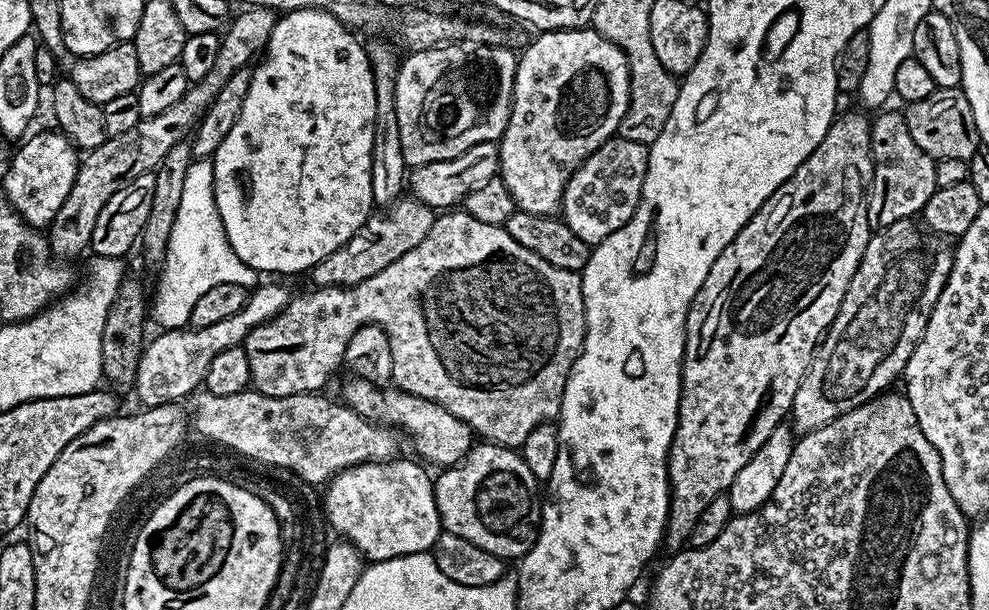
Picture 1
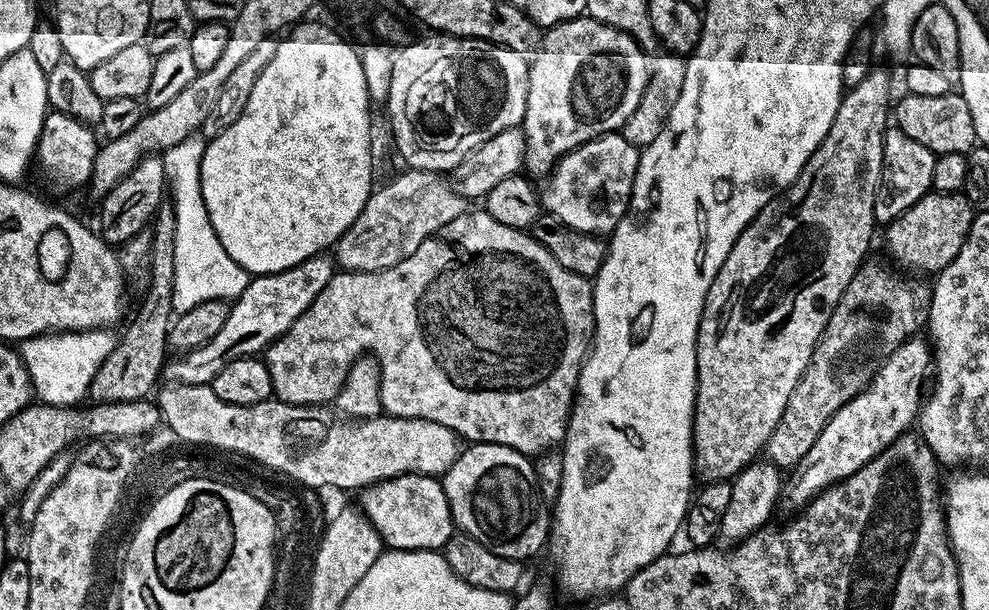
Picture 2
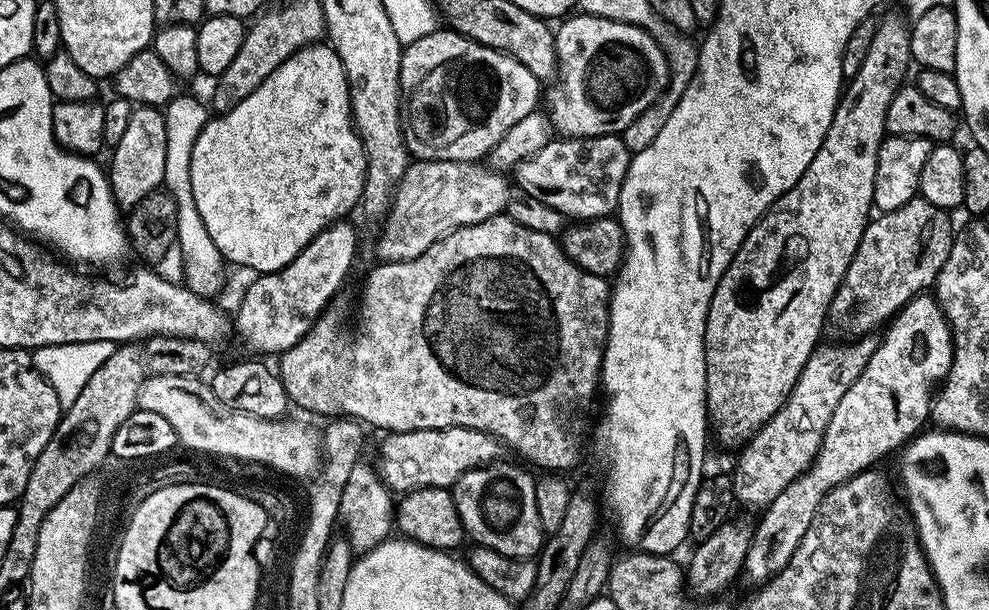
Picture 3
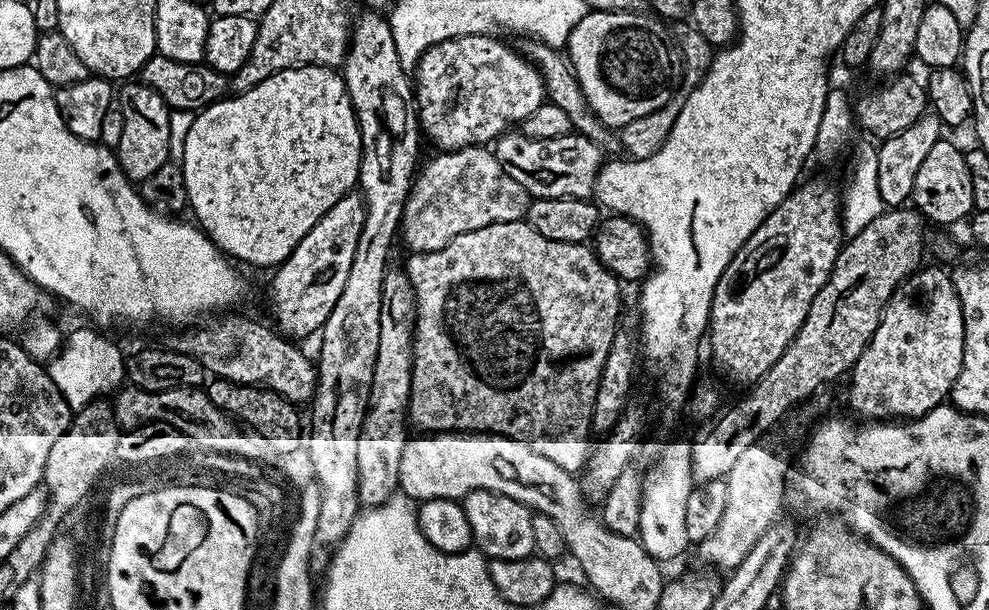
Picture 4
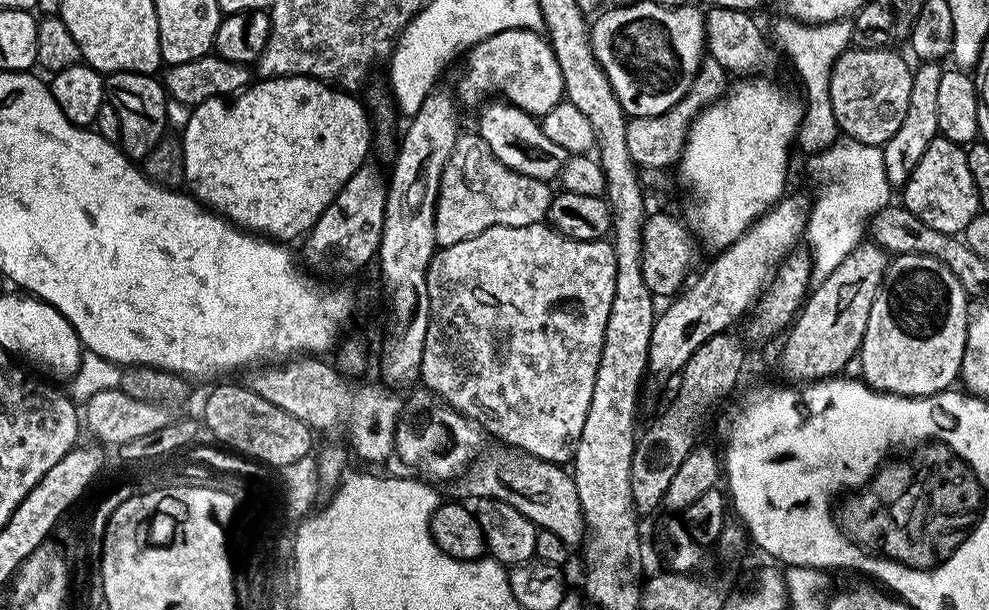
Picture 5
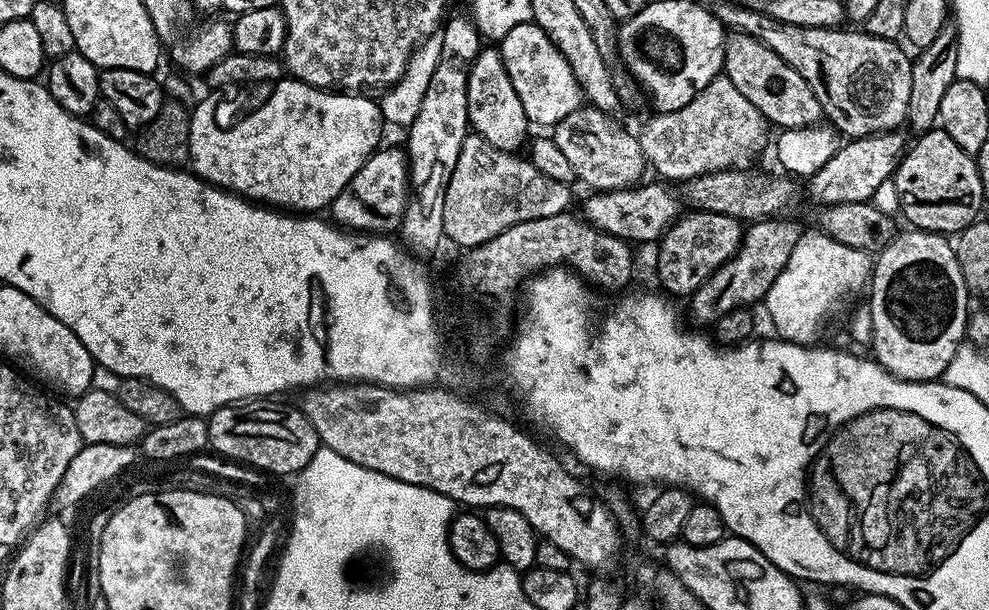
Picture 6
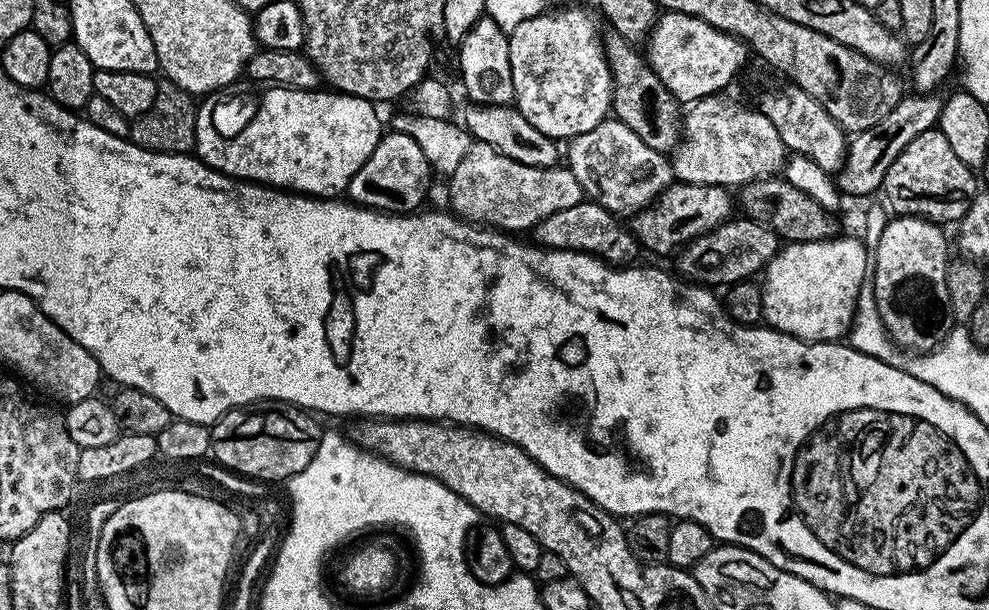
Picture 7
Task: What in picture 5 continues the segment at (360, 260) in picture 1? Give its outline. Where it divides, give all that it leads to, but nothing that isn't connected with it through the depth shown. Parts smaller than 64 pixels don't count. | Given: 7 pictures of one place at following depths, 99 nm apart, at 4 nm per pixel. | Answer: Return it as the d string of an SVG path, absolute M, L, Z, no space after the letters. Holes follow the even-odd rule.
M479 134L464 135L457 135L456 145L440 179L440 193L436 199L437 245L441 248L454 246L454 242L462 242L494 226L530 226L541 223L547 217L548 207L554 195L553 189L548 189L551 188L549 181L530 178L526 174L518 174L502 166L502 162L494 158L490 146L486 146Z

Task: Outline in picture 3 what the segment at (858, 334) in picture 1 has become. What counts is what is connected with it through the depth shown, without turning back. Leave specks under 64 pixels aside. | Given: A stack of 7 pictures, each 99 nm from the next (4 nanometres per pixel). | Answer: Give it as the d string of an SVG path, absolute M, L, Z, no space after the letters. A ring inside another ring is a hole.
M856 338L851 342L840 342L844 344L824 342L813 350L784 405L743 445L739 453L736 472L731 473L732 491L739 503L741 500L755 510L767 508L778 494L782 494L782 490L786 490L786 486L790 486L790 482L798 479L812 465L826 434L826 426L830 426L830 418L834 418L834 410L838 402L842 402L842 394L854 386L858 374L862 374L872 356L874 344L870 341L868 338Z

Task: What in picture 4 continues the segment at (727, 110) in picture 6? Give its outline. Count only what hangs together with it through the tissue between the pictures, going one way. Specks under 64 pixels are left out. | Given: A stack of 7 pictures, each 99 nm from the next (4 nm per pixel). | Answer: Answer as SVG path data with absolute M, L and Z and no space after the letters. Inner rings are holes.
M680 22L675 25L674 43L678 49L679 59L682 61L680 87L676 89L670 102L666 102L666 106L658 106L658 110L654 110L642 118L634 118L634 122L626 122L626 126L619 129L620 146L625 157L633 160L650 158L650 154L654 154L664 145L674 122L678 122L678 114L682 114L682 106L686 102L688 94L699 86L708 72L708 67L712 65L714 46L710 42L706 42L706 38L702 38L702 34L698 34L698 30L693 28L691 23Z

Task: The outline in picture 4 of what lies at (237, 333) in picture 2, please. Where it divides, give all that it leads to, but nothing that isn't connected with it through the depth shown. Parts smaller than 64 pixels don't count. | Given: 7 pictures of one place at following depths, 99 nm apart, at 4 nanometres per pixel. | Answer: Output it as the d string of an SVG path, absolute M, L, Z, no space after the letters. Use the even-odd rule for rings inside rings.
M359 194L343 196L334 202L334 206L330 206L330 210L326 210L326 214L322 214L314 230L310 230L310 234L298 242L283 264L271 273L272 289L268 296L272 299L272 316L277 324L275 327L283 335L297 338L308 336L311 332L319 333L323 329L326 318L330 318L330 310L334 310L334 302L338 302L346 286L365 218L364 197Z

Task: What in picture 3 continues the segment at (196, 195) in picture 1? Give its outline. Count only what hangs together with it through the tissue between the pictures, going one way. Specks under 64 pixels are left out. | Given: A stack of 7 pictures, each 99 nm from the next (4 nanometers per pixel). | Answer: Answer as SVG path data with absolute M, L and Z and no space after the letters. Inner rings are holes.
M177 94L168 101L163 109L166 122L166 174L163 187L176 199L178 206L178 234L176 243L178 253L184 259L183 283L191 292L209 298L224 284L224 255L214 246L214 238L206 231L206 222L202 222L202 214L198 214L198 206L194 206L194 194L190 190L190 158L194 154L194 142L198 142L198 134L208 125L210 108L207 103L195 100L192 96Z

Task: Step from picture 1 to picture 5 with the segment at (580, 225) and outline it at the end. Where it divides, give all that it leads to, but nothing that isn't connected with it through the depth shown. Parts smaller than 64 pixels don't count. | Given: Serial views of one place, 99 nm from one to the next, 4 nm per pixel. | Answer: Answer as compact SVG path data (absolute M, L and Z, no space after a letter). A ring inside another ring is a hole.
M500 98L485 103L479 112L478 134L486 142L486 146L490 146L494 158L498 158L498 162L502 162L502 166L506 166L518 174L526 174L530 178L549 182L555 181L559 177L564 168L566 153L562 146L550 142L550 138L546 138L546 134L542 134L539 119L533 118L528 112L524 112L521 108L516 108L513 104Z

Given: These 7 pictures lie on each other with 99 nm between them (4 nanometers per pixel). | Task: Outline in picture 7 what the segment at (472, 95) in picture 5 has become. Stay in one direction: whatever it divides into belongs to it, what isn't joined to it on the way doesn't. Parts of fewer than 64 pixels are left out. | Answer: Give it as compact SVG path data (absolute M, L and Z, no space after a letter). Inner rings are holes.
M568 8L553 16L541 14L522 22L508 37L510 66L516 87L515 107L537 130L542 130L551 140L567 142L586 130L594 130L603 120L609 119L612 110L612 75L604 56L601 40L602 28L592 21L584 8Z

